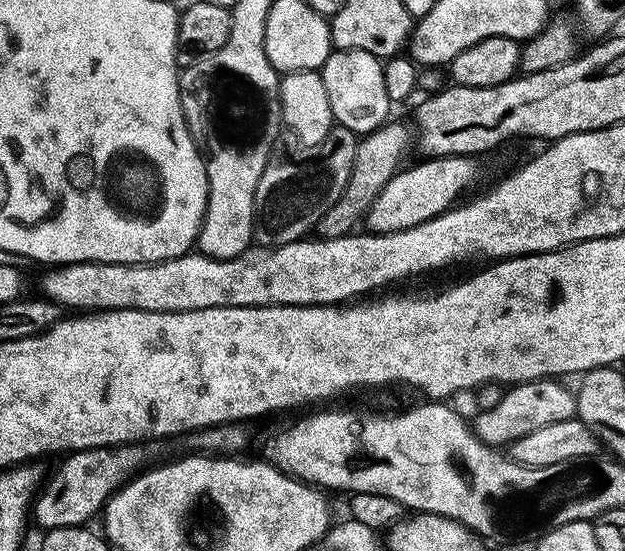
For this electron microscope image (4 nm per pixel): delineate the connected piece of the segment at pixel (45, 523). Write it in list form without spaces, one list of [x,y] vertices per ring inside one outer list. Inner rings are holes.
[[[133,444],[113,446],[110,450],[81,450],[78,454],[67,455],[53,474],[51,471],[34,503],[35,525],[37,522],[44,532],[88,526],[91,518],[95,514],[97,517],[109,500],[153,461],[150,447],[148,444]]]

